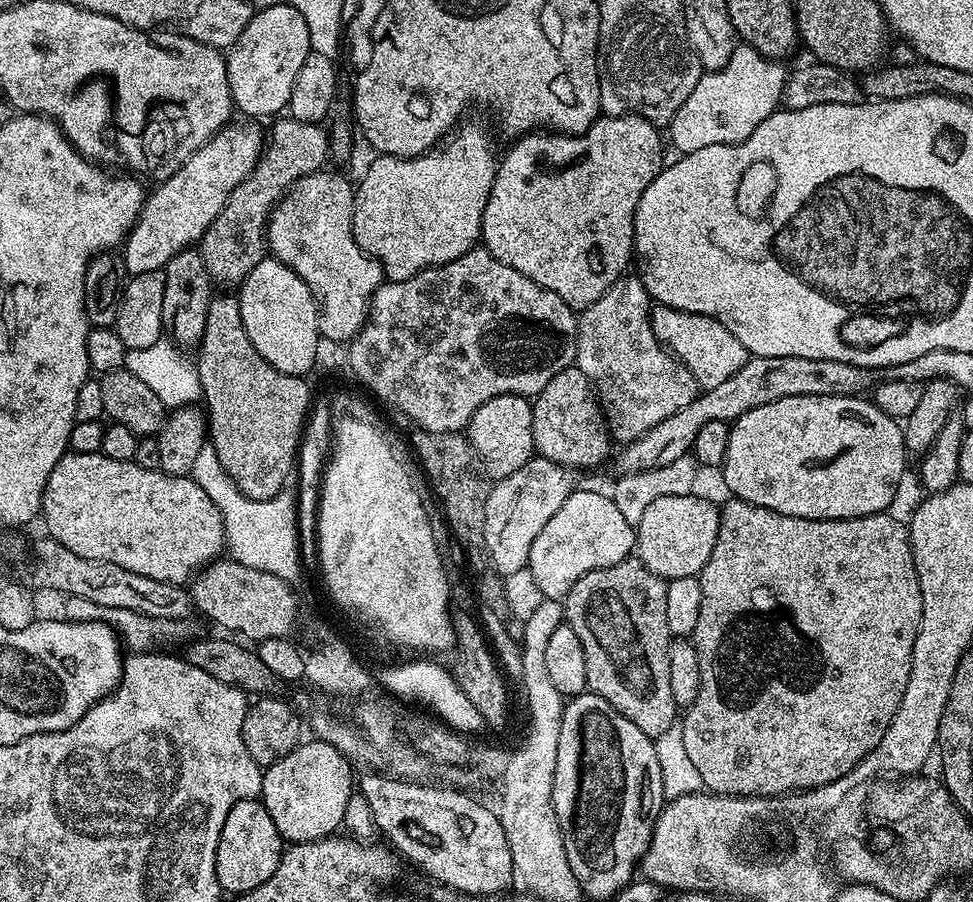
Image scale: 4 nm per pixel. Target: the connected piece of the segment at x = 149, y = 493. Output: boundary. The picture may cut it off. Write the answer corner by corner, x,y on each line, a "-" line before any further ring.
69,450
65,452
64,457
54,466
54,470
50,470
50,478
44,487
44,497
40,507
42,509
42,521
44,520
45,526
48,527
47,535
53,540
62,542
62,546
66,546
66,550
74,550
74,554
78,554
78,558
102,559
103,561
114,562
115,565
125,567
126,570
134,571
136,574
157,579
158,582
181,586
187,585
201,569
211,565
212,561
217,559
226,548
222,514
218,510
218,506
214,506
210,494
206,494
206,490
202,490
202,486
198,486
198,482
194,482
191,476
171,476
161,472
159,468
146,470
142,466
138,466
135,460
118,462
114,458
106,458
101,451
73,452

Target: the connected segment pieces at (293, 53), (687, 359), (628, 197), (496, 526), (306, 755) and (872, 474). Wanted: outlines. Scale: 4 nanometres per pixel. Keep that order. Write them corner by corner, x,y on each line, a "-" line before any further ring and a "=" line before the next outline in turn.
277,2
269,8
260,8
226,52
228,81
235,111
245,112
248,118
279,117
287,109
290,90
294,90
294,78
298,78
298,70
311,51
306,18
294,10
294,6
=
664,308
662,314
664,316
651,317
653,331
662,337
671,354
688,368
701,389
707,390
718,386
718,382
726,382
726,378
734,375
748,360
750,354
742,342
738,342
722,322
693,312
679,312
676,308
=
601,115
579,136
566,136
563,132
551,130
525,132
513,143
516,145
505,156
503,153
499,157
496,165
494,186
490,190
490,198
486,202
486,210
482,214
482,230
480,231
482,247
490,254
494,254
494,258
498,258
498,262
506,262
506,266
510,266
510,270
518,270
518,274
530,278
530,282
538,282
538,286
546,286
546,290
554,290
554,294
558,294
558,298
562,298
562,302
566,302
566,306
570,306
573,310
589,308
594,302
598,302
598,298
602,298
602,294
606,294
606,290
610,290
610,286
615,280
620,279
629,271
628,263
633,263
638,202
642,198
646,186
650,186
650,182
654,182
654,178
666,164
666,159
664,160
666,140
662,132
662,137
660,137
660,132
661,129
646,118
633,115
=
536,454
526,462
526,466
518,466
514,474
499,477
489,487
486,498
485,544
489,552
489,562
502,577
514,574
514,570
528,567
530,546
534,546
534,538
542,534
542,526
562,510
562,502
577,491
577,473
571,468
548,460
=
317,738
309,739
305,739
294,751
286,754
286,758
263,769
259,799
266,806
270,818
274,818
274,826
278,826
281,837
292,844
305,844
311,840
320,840
323,836
333,835
343,825
346,804
354,793
354,776
352,780
349,757
340,753
329,742
=
795,396
794,398
778,398
778,402
766,402
766,406
758,406
738,419
731,421
728,430
726,458
722,465
724,484
737,500
745,500
754,506
762,506
766,510
774,510
778,514
810,518
811,520
849,520
859,516
869,516
891,509
892,499
900,488
900,479
904,476
904,467
909,457
904,446
903,427
893,417
876,405
871,399
859,396

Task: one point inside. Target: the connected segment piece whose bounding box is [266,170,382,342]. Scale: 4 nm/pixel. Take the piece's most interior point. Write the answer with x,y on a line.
311,230

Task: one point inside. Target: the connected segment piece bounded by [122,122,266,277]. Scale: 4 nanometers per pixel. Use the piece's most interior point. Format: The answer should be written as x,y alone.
176,215

